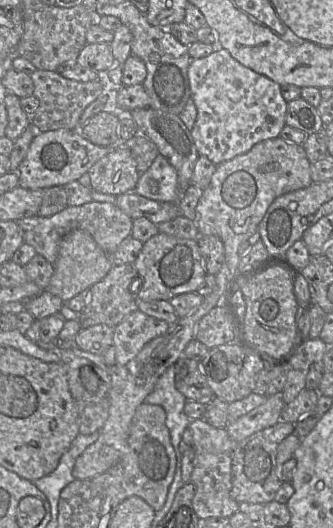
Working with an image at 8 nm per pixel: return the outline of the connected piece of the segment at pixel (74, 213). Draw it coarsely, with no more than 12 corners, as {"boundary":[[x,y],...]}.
{"boundary":[[114,203],[67,206],[17,223],[24,243],[54,264],[70,231],[88,232],[107,255],[131,235]]}

